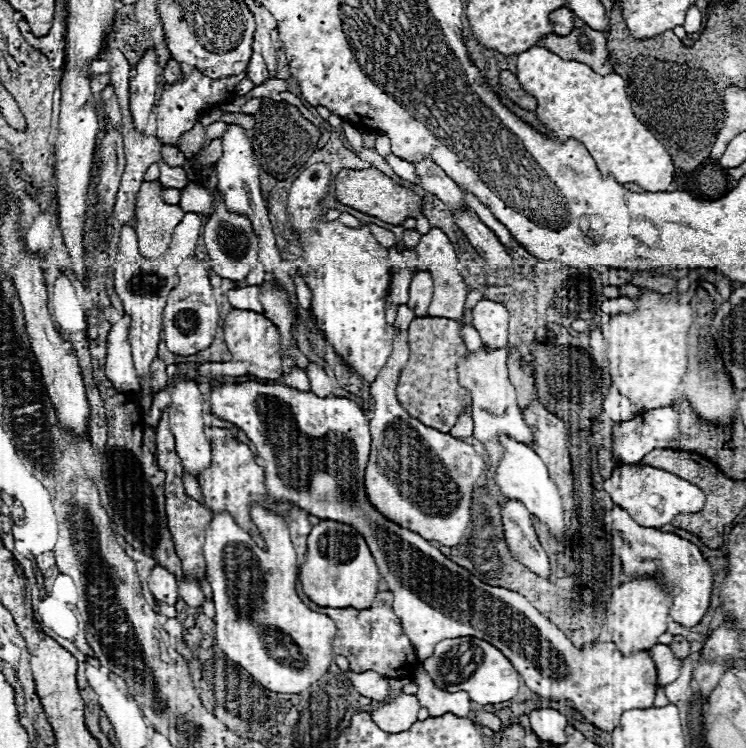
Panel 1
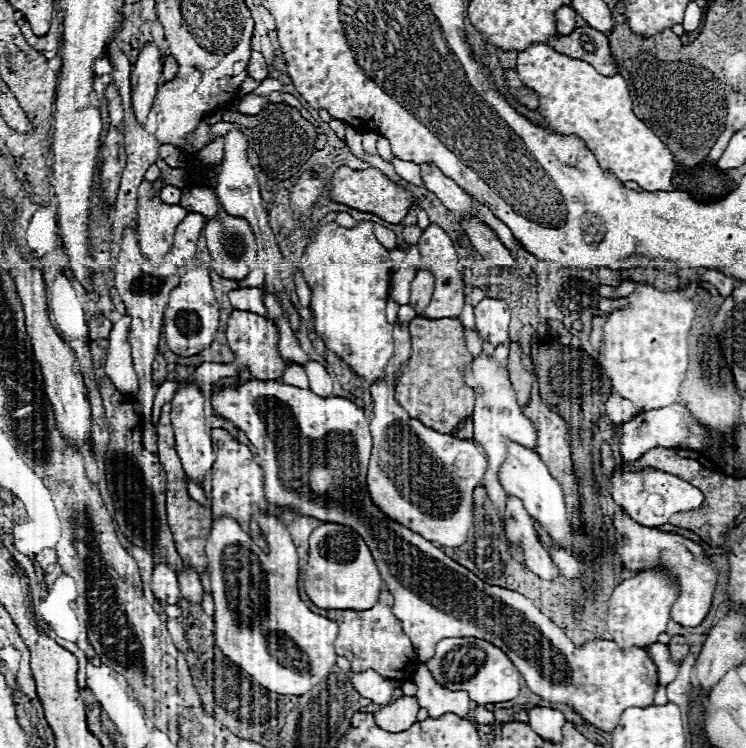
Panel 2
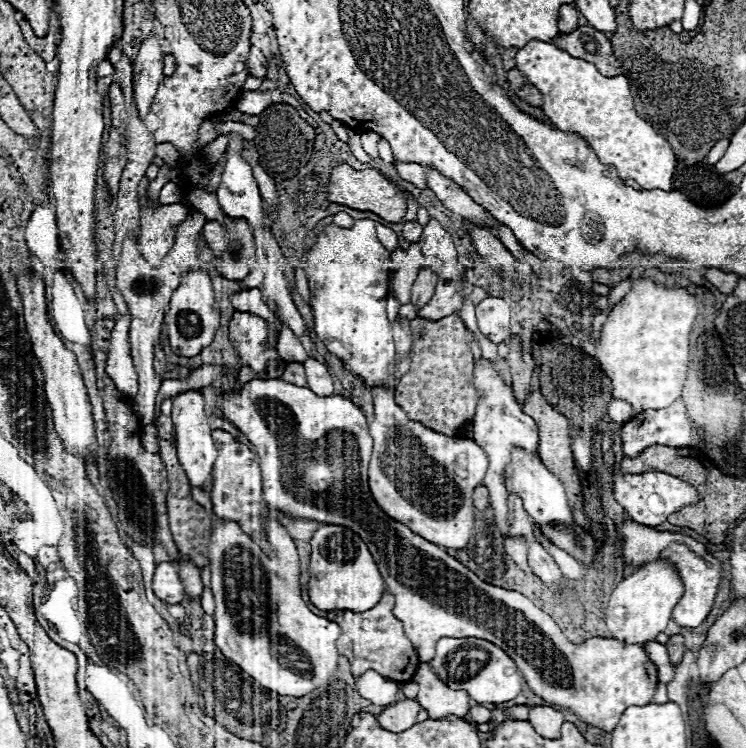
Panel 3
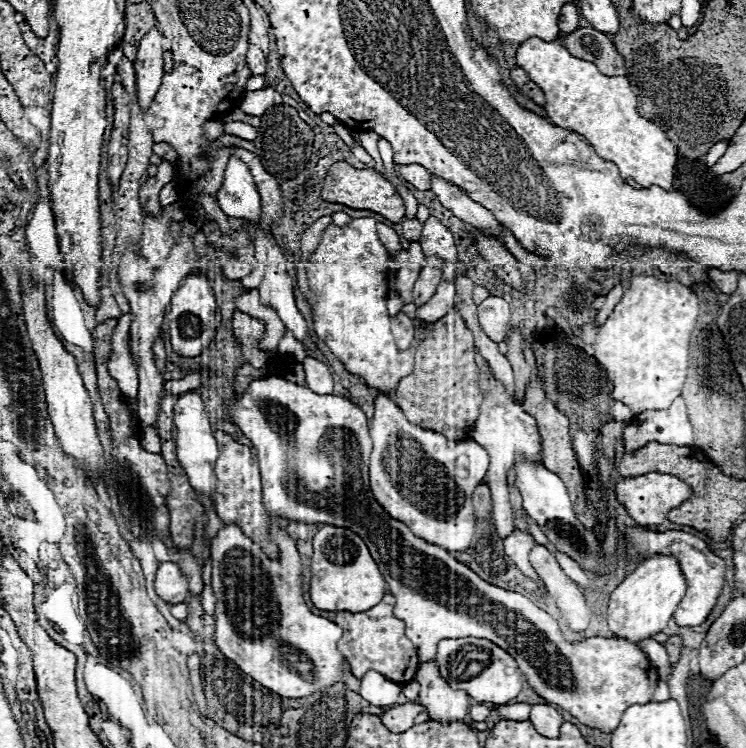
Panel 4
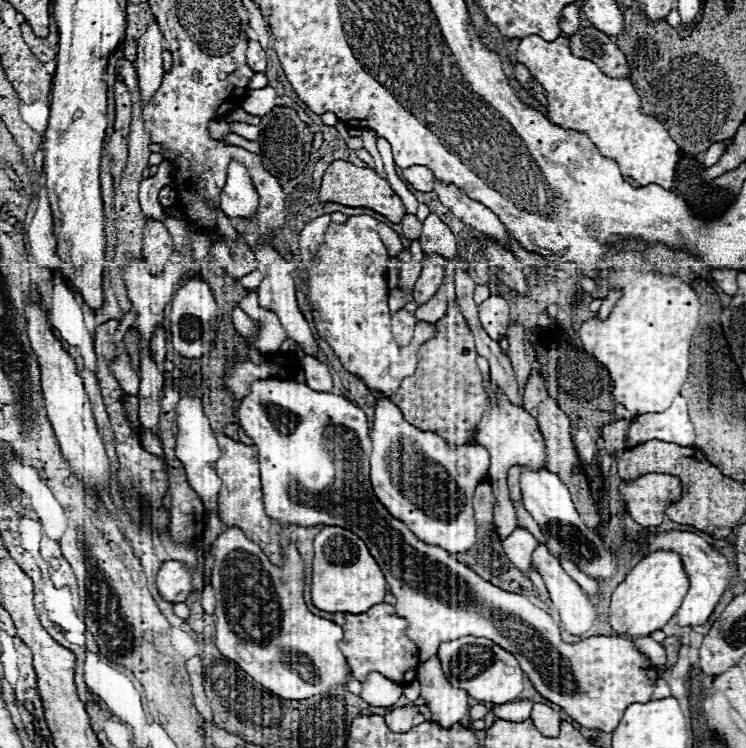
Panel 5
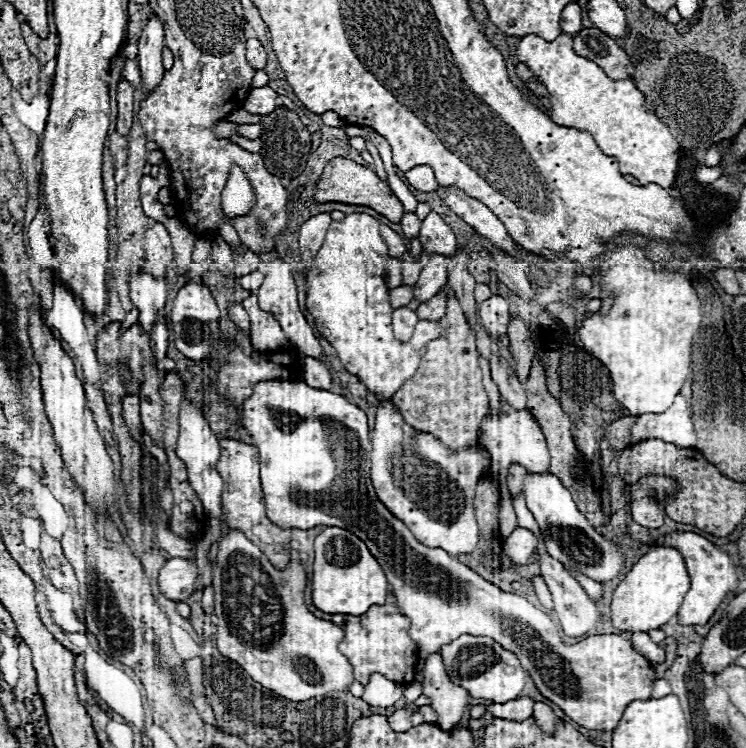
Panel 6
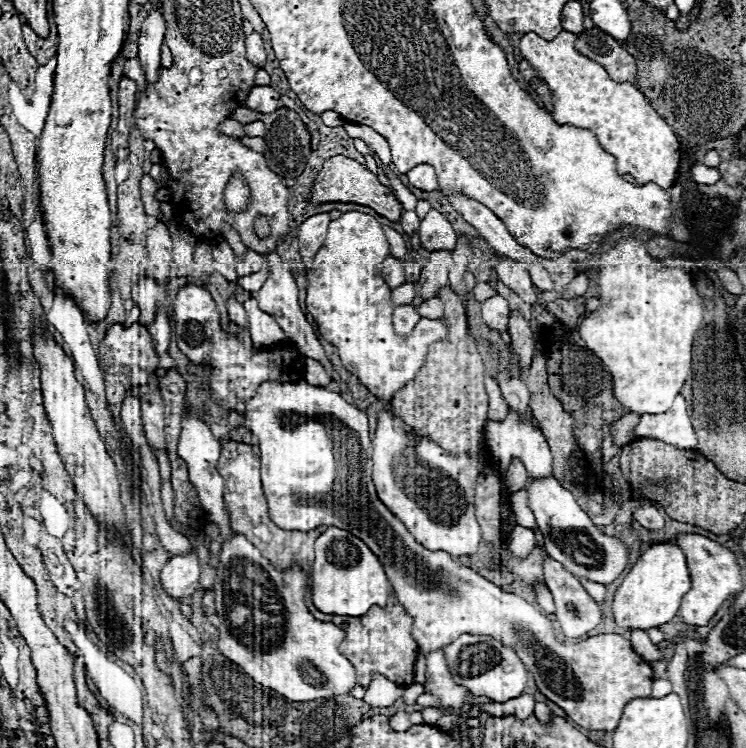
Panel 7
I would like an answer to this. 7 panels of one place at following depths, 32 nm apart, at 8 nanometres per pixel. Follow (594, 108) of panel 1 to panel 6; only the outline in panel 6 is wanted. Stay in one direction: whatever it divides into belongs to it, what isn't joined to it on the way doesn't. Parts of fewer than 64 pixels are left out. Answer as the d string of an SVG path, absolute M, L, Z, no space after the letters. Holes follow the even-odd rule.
M562 32L556 40L546 42L536 34L528 34L518 44L518 60L526 62L536 78L550 92L550 118L560 126L592 132L604 154L614 156L622 174L630 174L638 184L660 184L670 190L680 160L680 146L668 126L644 104L642 92L630 80L612 80L592 60L572 50L574 36Z

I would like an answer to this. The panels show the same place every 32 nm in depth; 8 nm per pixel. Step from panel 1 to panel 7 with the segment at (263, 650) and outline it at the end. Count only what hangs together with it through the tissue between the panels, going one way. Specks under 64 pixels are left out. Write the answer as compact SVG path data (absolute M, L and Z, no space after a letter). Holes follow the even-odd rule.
M236 534L232 540L222 544L220 550L220 566L216 568L218 578L214 584L216 594L216 614L220 618L218 628L218 648L220 652L242 666L258 684L276 690L292 702L312 702L318 698L334 698L342 694L350 694L356 686L356 670L340 652L338 646L344 640L346 632L330 622L316 620L306 604L306 584L308 576L300 566L292 566L286 572L278 572L270 566L270 562L254 548L244 536Z

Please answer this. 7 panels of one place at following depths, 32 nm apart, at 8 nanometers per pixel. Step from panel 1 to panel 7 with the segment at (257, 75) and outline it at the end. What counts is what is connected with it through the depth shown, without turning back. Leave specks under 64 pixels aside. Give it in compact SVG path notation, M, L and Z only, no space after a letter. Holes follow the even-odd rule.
M250 32L246 36L246 58L254 62L258 68L264 66L266 62L266 52L264 52L264 42L258 32Z

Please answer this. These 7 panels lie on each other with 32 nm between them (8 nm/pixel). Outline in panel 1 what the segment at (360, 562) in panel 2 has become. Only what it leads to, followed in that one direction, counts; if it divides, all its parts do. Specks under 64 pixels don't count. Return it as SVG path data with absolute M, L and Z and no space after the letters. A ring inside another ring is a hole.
M322 520L308 536L306 564L300 568L300 580L308 598L322 608L366 610L378 594L380 574L364 538L352 526Z

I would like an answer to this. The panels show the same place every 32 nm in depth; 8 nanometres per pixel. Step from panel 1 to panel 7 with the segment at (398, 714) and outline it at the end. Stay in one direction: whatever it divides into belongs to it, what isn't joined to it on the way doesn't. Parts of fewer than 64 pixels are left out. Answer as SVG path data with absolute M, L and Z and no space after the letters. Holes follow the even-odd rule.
M398 712L398 714L394 714L394 716L390 718L390 726L392 726L392 730L396 730L396 732L406 732L412 724L410 724L406 712Z

